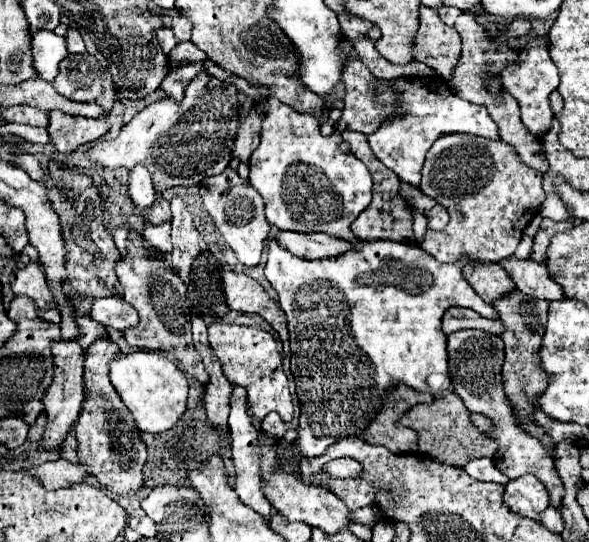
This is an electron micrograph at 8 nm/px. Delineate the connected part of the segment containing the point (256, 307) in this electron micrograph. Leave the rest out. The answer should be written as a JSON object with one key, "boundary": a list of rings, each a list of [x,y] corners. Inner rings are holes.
{"boundary":[[[221,267],[221,289],[225,289],[225,301],[229,309],[261,315],[281,337],[285,353],[289,353],[289,335],[285,313],[277,301],[273,301],[265,289],[247,273],[227,271]]]}

